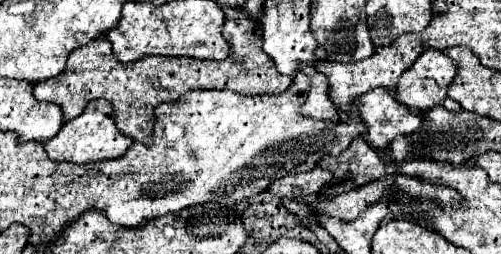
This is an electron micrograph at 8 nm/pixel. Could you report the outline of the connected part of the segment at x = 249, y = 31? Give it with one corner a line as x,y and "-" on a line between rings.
250,17
230,19
224,23
224,39
230,45
230,55
224,61
200,61
190,57
144,57
132,63
120,63
112,55
108,39
94,39
68,55
66,69
48,81
34,85
38,101
52,101
62,107
64,119
78,117
88,101
108,99
116,111
116,125
124,135
140,143
152,141
154,109
160,103
178,101
194,89
230,89
242,95
282,93
290,87
292,77
280,75
274,61
262,51
262,25

